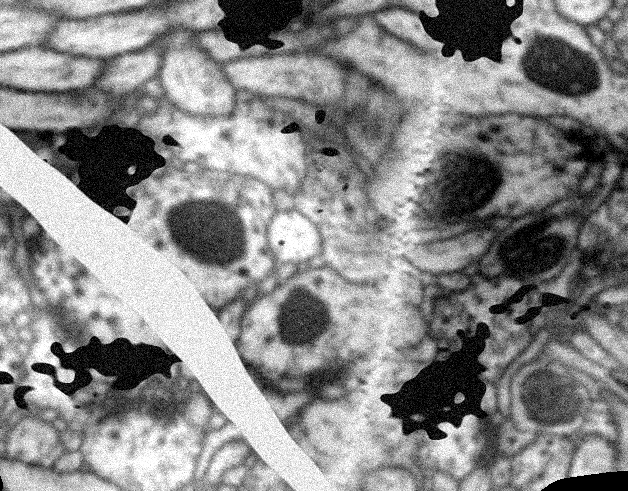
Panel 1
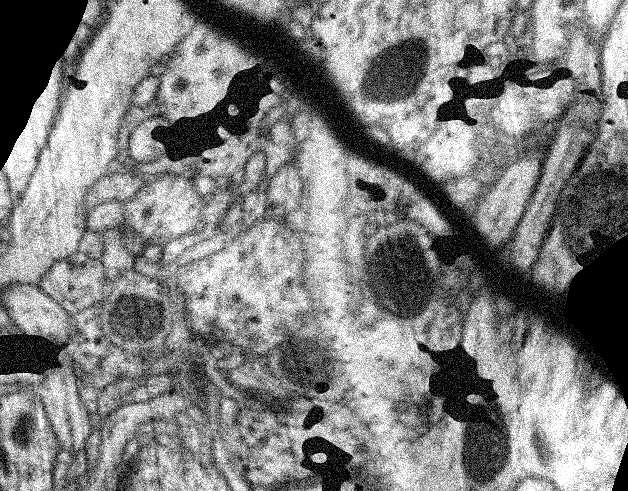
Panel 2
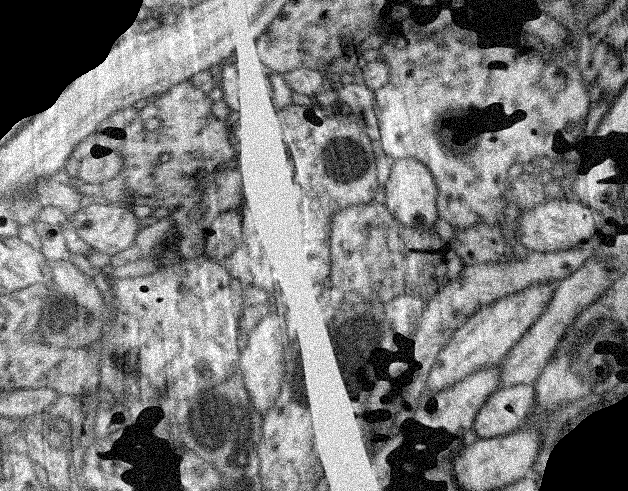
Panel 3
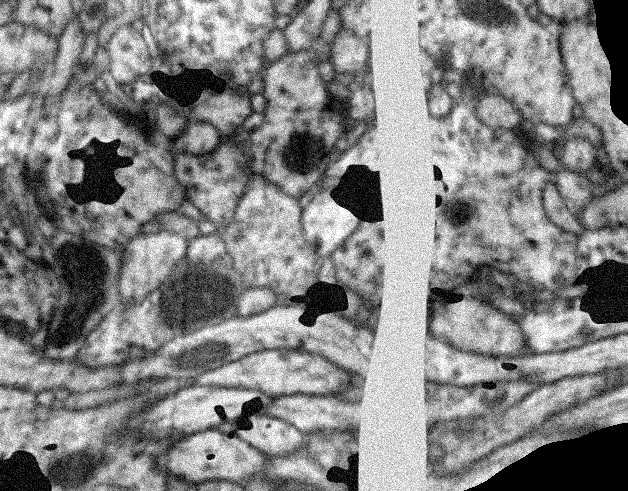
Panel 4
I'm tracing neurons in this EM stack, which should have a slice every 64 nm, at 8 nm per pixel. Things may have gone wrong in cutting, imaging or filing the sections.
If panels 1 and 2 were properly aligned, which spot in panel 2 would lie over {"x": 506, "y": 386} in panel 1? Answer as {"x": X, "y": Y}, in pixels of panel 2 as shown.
{"x": 171, "y": 283}

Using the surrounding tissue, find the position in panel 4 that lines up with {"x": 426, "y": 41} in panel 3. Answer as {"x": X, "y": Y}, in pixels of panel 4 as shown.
{"x": 488, "y": 119}

